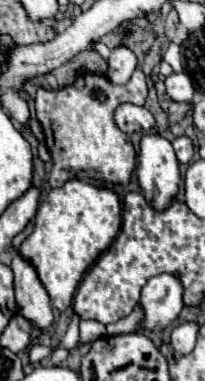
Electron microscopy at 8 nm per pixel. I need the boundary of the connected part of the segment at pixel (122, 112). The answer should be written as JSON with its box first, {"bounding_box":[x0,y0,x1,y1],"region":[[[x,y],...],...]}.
{"bounding_box":[115,104,155,132],"region":[[[121,104],[115,110],[115,122],[117,126],[127,132],[151,132],[155,128],[155,118],[147,108],[139,108],[133,104]]]}

